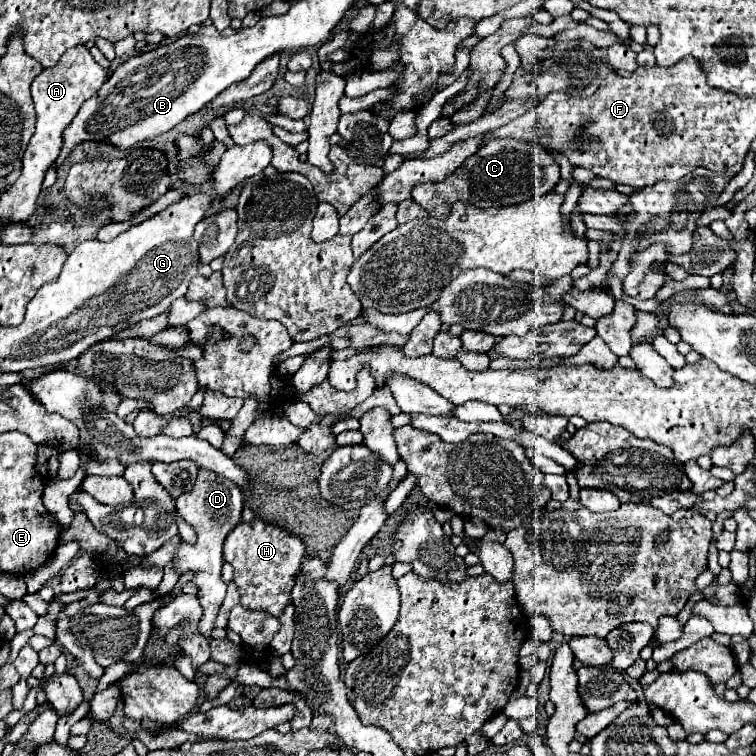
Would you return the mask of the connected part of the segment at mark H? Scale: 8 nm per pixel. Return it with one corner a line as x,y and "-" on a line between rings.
262,518
240,522
224,542
224,558
234,566
234,582
242,594
240,602
244,602
244,608
270,612
272,616
280,616
290,604
292,578
296,576
296,568
300,568
300,560
304,560
304,556
306,548
300,538
278,526
264,524

